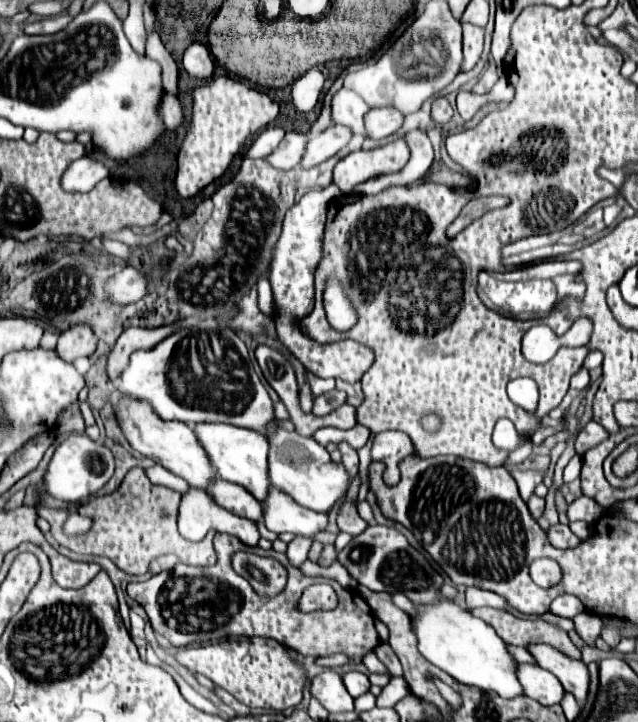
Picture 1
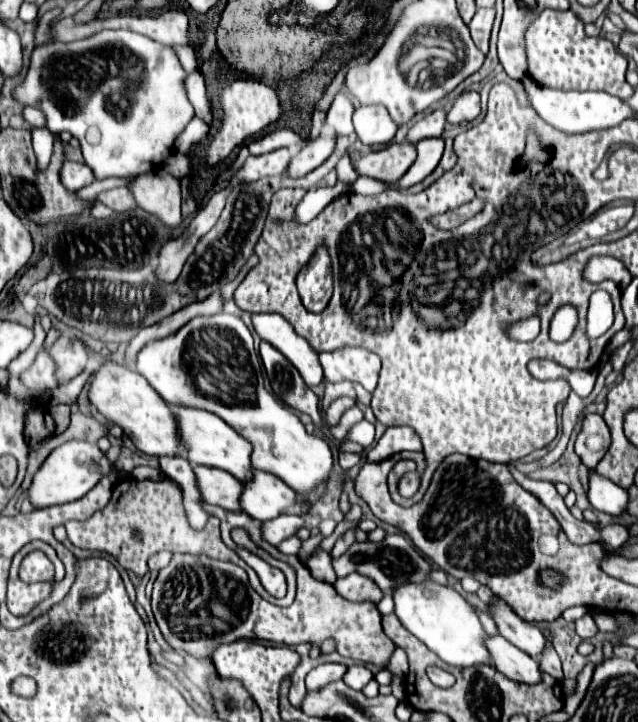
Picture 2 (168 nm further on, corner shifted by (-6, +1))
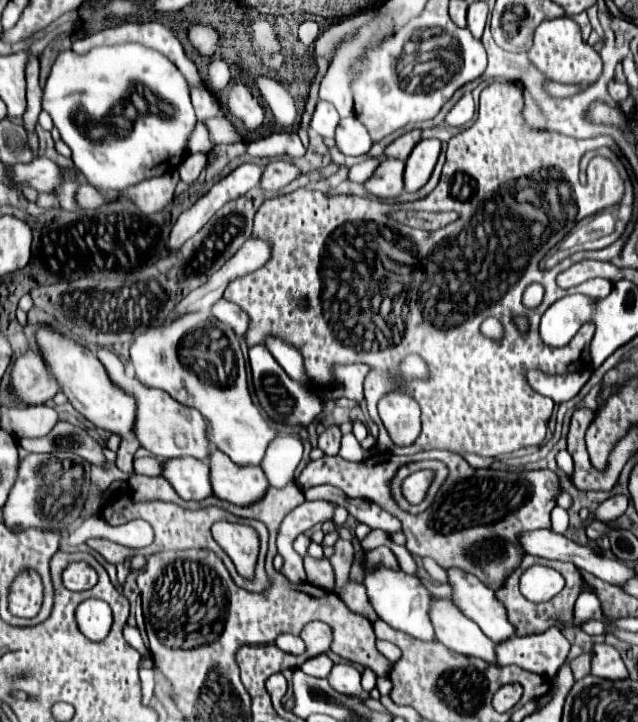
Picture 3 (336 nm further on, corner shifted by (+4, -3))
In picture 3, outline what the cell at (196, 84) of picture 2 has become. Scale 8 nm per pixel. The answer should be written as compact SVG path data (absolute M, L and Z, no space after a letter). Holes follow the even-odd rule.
M218 115L210 121L206 121L210 133L212 133L212 139L216 143L238 143L238 141L244 141L244 135L236 129L236 125L232 121L228 121L226 117Z

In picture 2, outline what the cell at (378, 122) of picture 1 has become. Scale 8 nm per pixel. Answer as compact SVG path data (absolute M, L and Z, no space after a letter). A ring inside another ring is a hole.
M364 105L354 113L354 127L364 145L384 145L390 143L398 131L396 123L388 115L386 107Z

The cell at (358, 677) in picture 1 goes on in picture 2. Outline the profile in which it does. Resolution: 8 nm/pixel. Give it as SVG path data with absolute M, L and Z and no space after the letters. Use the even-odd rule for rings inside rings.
M352 665L352 667L348 667L348 671L344 675L344 683L348 687L360 691L360 689L364 689L372 681L372 677L374 675L372 675L372 671L368 667L364 667L364 665Z

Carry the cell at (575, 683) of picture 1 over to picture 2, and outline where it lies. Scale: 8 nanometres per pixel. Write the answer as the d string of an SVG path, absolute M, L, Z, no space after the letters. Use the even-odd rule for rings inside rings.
M504 601L492 605L492 619L498 625L498 631L504 639L514 643L518 649L528 653L534 659L540 659L546 649L546 639L538 627L520 619Z

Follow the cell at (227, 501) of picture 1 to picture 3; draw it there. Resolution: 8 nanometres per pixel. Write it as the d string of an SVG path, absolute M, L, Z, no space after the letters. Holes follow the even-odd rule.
M168 459L162 465L162 477L174 487L174 491L190 501L190 499L206 499L212 495L210 485L210 467L200 459Z

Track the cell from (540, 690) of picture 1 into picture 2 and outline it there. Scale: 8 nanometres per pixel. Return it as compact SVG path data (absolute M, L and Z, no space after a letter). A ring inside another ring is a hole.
M504 637L486 639L486 647L494 659L496 669L502 671L508 679L528 685L540 683L542 679L540 663L532 659L528 653L520 651L518 647L512 647L512 643L508 643Z

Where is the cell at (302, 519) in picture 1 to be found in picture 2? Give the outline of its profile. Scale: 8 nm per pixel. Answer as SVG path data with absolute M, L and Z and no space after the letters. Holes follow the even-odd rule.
M256 471L254 479L244 483L244 493L240 503L250 517L258 521L268 521L284 515L286 509L292 507L292 503L298 503L298 497L276 475Z

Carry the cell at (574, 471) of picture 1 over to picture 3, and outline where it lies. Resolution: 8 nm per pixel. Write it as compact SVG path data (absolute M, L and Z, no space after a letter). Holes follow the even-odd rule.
M554 507L550 519L552 519L552 525L550 525L552 531L556 531L556 533L564 533L564 531L568 529L568 511L566 511L566 509L562 509L562 507Z

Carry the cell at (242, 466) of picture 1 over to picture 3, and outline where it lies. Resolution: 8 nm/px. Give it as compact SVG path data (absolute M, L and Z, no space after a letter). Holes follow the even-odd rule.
M98 349L96 355L98 355L100 363L106 367L106 373L110 375L110 379L114 379L114 385L122 387L122 391L126 391L128 395L134 395L134 399L136 399L134 435L144 449L148 449L150 453L154 453L162 459L174 459L174 457L196 457L202 461L208 459L210 443L206 437L206 421L196 409L176 403L174 399L170 399L170 395L166 391L146 387L136 377L128 377L124 363L110 349Z

